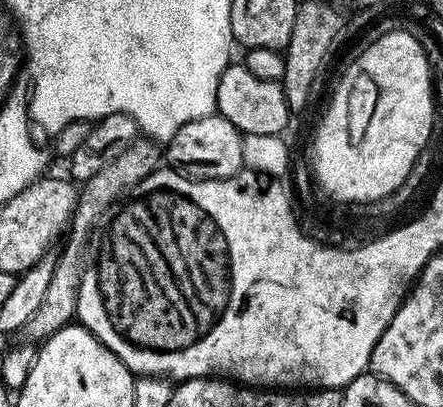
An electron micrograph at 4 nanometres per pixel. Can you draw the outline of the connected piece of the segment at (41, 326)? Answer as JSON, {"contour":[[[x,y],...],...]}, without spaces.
{"contour":[[[140,137],[135,139],[133,145],[125,149],[116,160],[105,165],[105,168],[101,169],[96,176],[82,184],[76,194],[75,211],[65,235],[67,241],[60,255],[57,255],[55,259],[53,276],[49,281],[48,290],[45,292],[45,301],[41,301],[37,313],[22,327],[19,332],[22,338],[31,343],[39,343],[70,324],[70,321],[76,316],[76,297],[79,292],[82,260],[87,248],[87,238],[91,235],[93,227],[127,191],[158,170],[162,159],[162,146],[151,138]]]}

